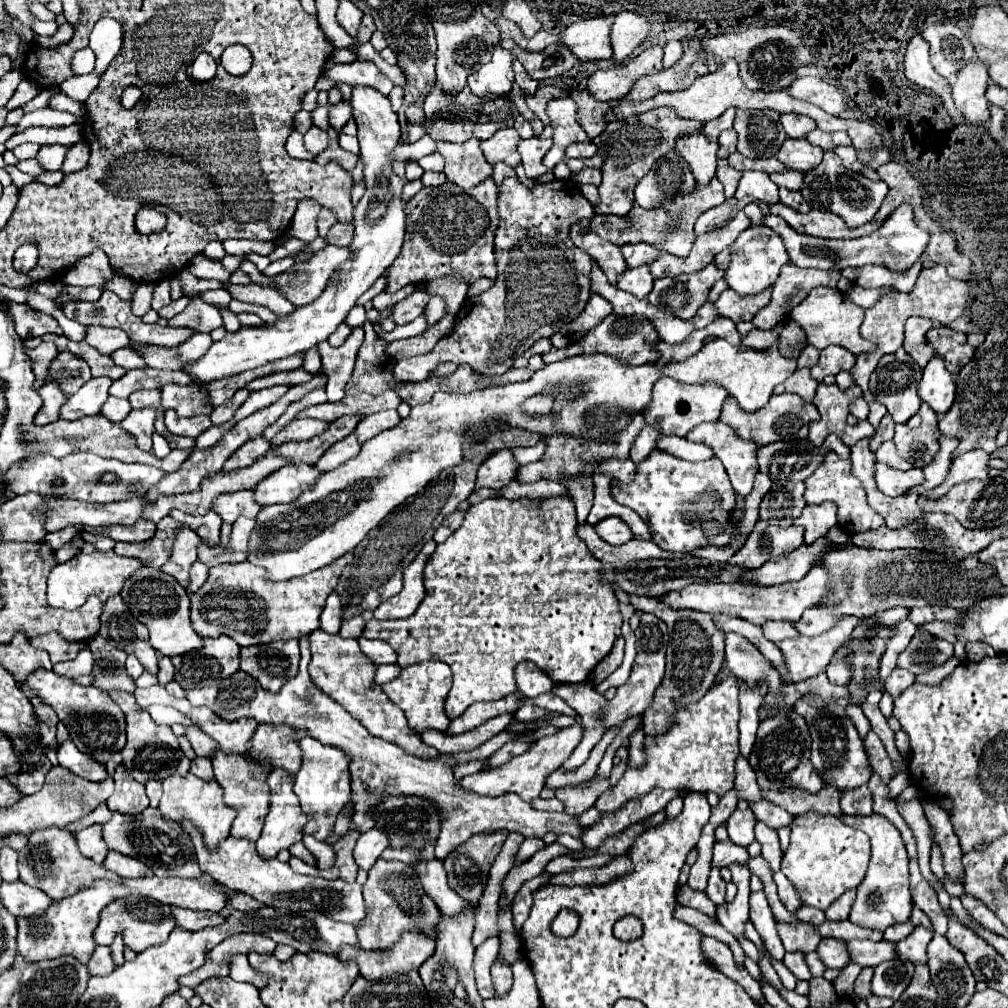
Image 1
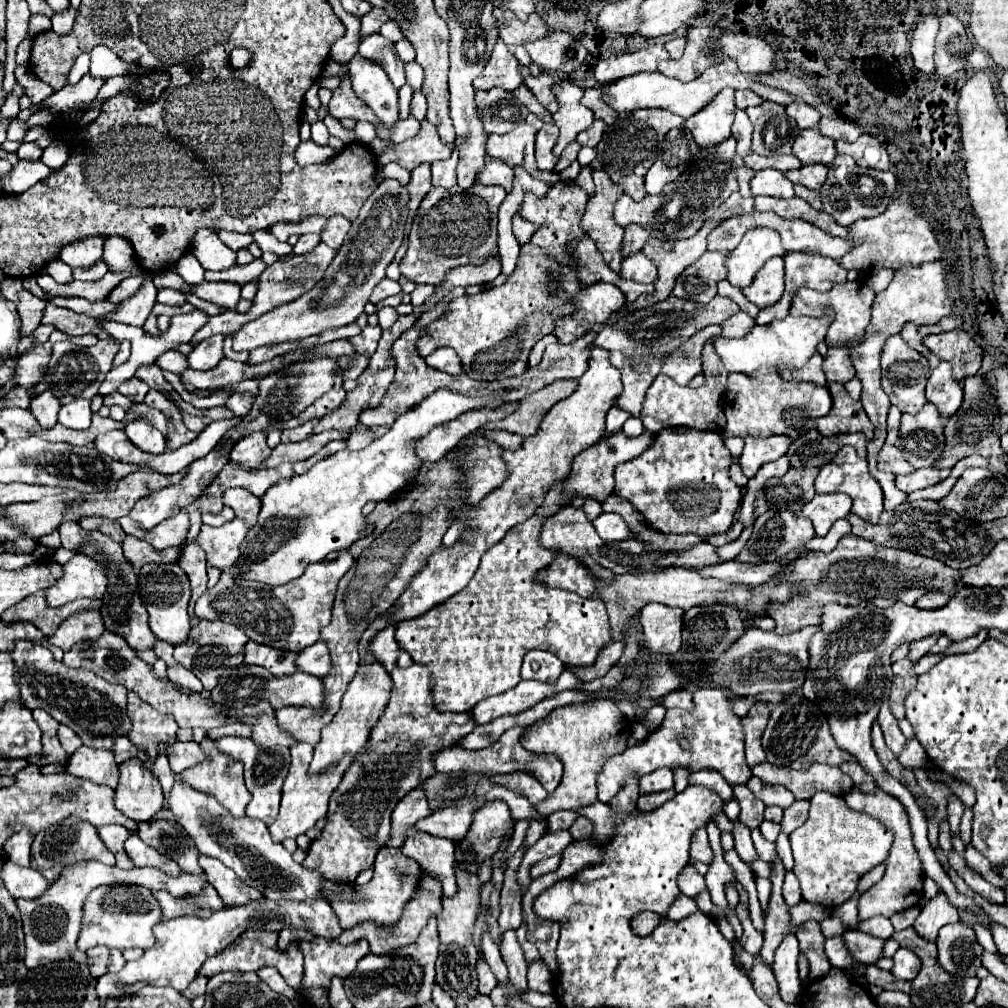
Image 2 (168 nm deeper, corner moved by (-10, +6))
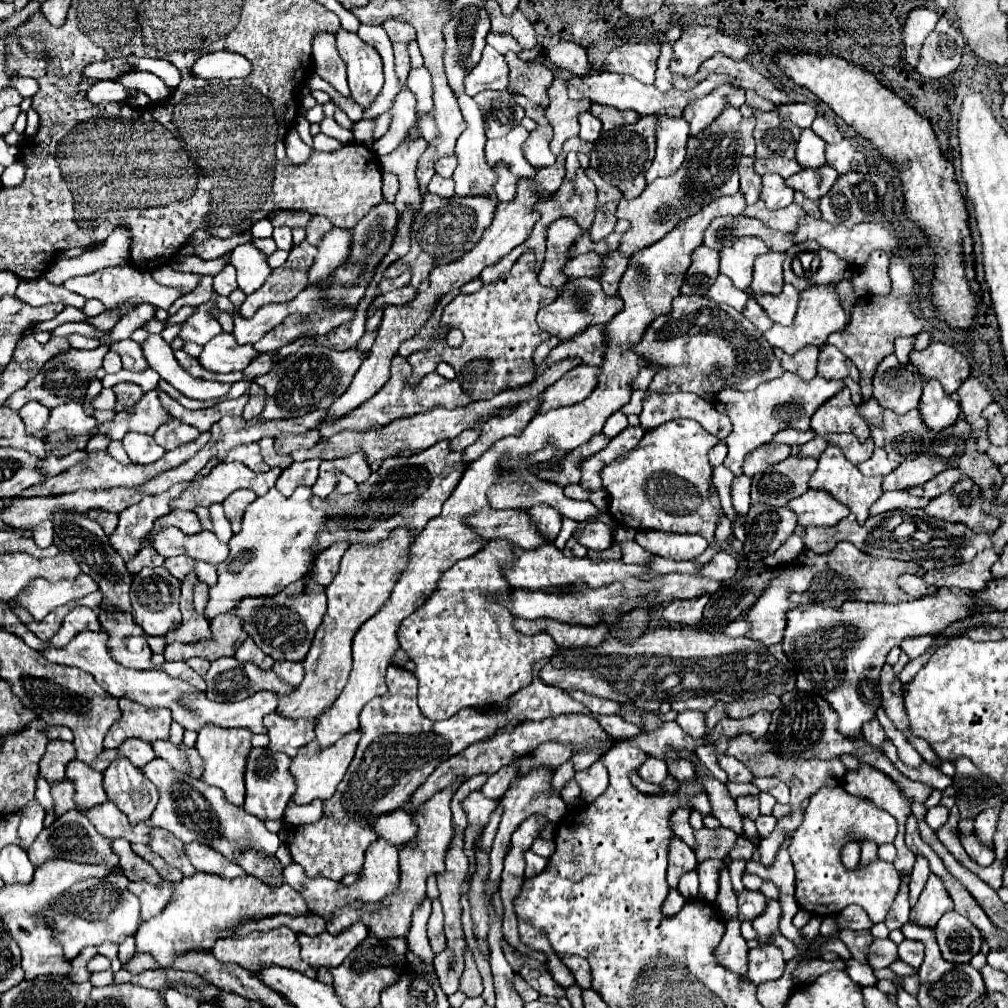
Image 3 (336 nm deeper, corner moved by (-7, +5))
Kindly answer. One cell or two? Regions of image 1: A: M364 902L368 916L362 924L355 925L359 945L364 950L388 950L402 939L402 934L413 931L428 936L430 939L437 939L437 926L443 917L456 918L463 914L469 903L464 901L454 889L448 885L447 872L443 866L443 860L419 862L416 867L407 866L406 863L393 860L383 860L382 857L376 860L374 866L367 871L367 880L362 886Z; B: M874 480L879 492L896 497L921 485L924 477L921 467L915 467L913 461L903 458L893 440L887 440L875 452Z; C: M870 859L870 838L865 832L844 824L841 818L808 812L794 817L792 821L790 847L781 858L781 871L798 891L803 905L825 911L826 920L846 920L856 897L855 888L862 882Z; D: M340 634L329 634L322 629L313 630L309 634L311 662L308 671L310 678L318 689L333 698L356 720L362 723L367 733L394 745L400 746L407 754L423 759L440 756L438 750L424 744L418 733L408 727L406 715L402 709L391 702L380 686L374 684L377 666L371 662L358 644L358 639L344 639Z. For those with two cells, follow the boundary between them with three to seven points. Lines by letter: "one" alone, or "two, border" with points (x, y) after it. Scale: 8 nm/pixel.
A: two, border (415, 867), (414, 871), (421, 882), (423, 890), (443, 916)
B: two, border (875, 461), (884, 462), (900, 470), (910, 469), (914, 466)
C: two, border (854, 889), (847, 890), (824, 910)
D: one

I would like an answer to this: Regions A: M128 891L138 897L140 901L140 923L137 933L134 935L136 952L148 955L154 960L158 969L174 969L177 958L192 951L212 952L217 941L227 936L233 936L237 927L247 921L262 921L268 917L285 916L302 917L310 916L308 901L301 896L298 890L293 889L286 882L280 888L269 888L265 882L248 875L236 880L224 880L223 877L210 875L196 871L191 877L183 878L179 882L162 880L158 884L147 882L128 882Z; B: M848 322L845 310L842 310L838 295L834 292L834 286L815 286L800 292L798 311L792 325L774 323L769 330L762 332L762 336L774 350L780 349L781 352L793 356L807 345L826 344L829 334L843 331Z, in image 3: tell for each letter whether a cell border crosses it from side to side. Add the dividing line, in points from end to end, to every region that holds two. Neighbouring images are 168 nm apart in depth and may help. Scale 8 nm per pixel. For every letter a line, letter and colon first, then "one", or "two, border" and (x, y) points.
A: two, border (173, 882), (171, 899), (158, 914), (142, 921)
B: one

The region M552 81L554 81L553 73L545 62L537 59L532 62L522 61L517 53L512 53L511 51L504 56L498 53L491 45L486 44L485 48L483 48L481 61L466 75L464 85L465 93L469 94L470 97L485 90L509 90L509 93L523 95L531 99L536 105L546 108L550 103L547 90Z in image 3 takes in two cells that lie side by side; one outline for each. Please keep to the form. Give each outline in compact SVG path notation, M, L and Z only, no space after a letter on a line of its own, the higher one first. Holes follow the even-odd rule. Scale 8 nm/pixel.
M486 44L481 61L465 77L465 93L473 97L485 90L506 91L509 75L510 70L505 56Z
M511 51L505 54L505 60L510 70L509 93L523 95L542 108L548 107L550 99L547 90L554 77L545 62L537 59L532 62L522 61L517 53Z

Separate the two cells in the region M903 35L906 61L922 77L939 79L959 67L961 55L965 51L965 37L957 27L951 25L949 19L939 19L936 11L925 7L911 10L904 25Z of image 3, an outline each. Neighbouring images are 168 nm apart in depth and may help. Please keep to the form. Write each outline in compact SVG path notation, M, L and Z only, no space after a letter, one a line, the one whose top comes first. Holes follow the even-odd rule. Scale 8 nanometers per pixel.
M919 7L909 12L903 35L906 61L911 67L917 67L925 38L938 22L939 15L929 8Z
M941 17L935 29L925 38L921 48L920 61L915 72L922 77L939 79L953 73L965 51L965 37L963 33L951 25L949 19Z

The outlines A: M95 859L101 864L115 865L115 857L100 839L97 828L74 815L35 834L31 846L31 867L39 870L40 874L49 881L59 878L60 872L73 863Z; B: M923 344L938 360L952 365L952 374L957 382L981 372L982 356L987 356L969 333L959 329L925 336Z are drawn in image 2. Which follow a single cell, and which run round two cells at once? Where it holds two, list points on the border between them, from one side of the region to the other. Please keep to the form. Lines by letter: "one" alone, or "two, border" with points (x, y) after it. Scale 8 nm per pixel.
A: one
B: one

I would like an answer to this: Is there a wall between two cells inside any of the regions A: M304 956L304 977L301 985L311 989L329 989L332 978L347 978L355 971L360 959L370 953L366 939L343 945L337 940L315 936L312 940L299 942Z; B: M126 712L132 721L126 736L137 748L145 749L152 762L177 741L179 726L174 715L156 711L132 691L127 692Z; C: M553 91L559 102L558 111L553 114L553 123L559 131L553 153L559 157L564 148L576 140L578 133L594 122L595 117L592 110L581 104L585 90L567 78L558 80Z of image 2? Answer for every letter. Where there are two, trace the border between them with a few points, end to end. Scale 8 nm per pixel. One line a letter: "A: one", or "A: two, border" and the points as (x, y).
A: one
B: one
C: one

